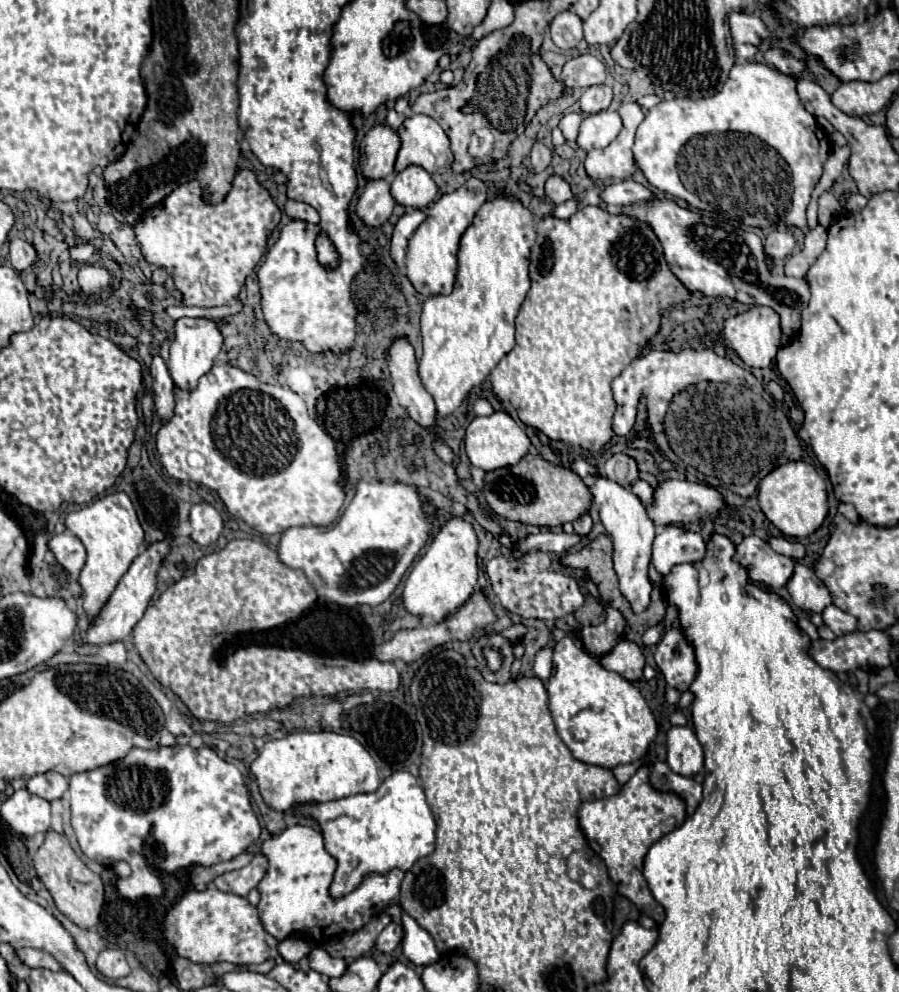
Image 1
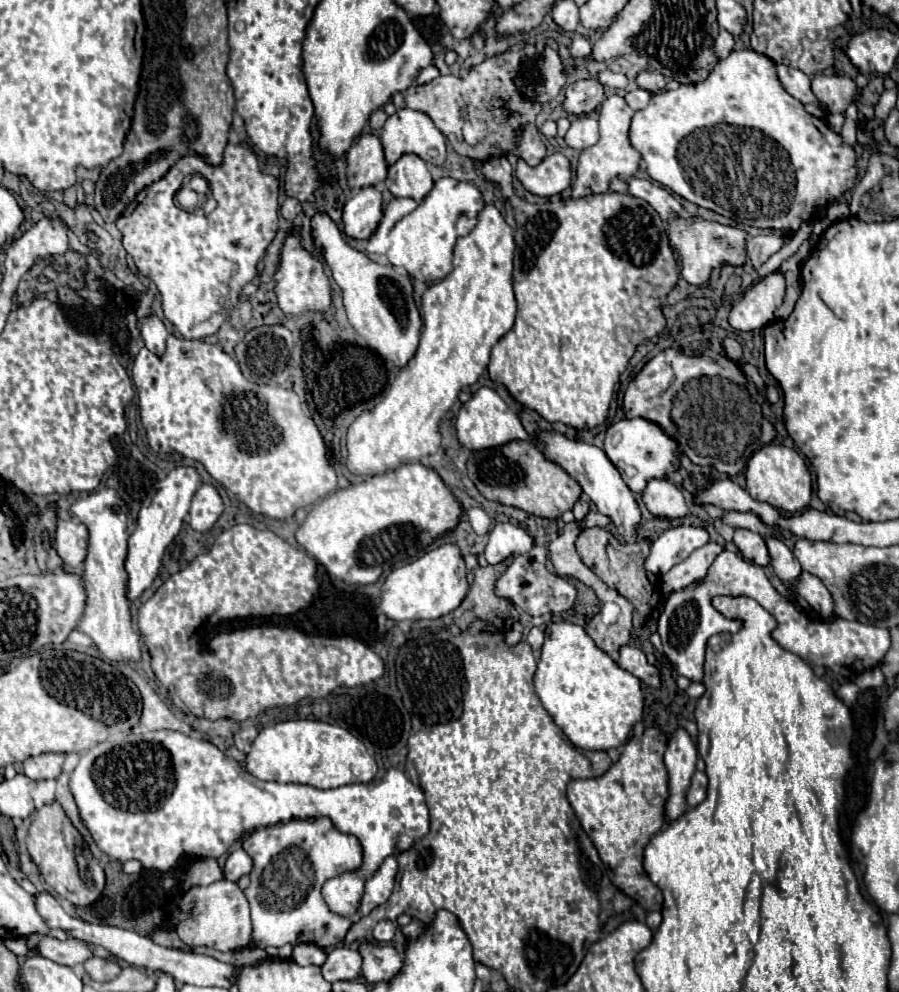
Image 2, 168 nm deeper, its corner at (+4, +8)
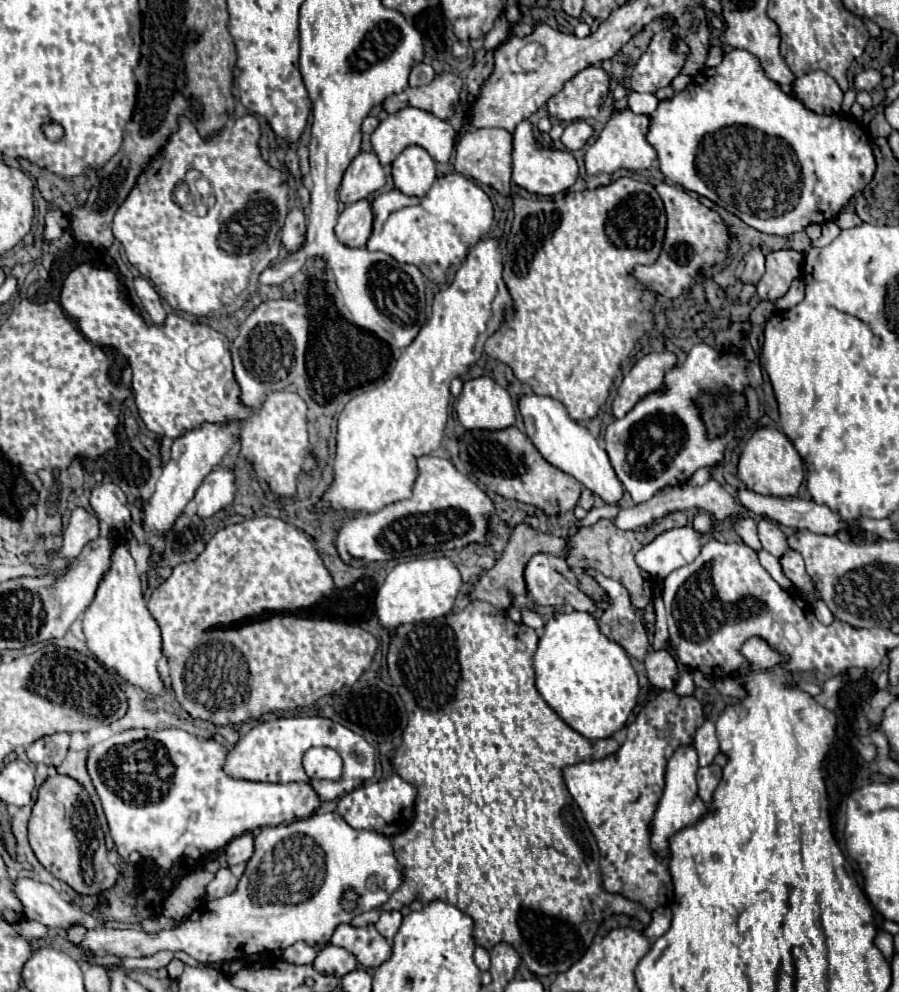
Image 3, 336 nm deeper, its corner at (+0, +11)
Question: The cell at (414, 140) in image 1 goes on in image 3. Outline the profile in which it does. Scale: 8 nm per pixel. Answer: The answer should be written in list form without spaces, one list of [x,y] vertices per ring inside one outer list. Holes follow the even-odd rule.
[[[405,107],[393,115],[389,115],[387,119],[383,119],[379,123],[379,127],[373,131],[371,135],[371,145],[373,151],[377,153],[381,165],[391,165],[395,161],[395,157],[409,145],[419,145],[423,147],[435,161],[439,163],[447,163],[451,153],[453,153],[453,145],[455,145],[455,131],[449,125],[449,121],[441,121],[437,117],[433,117],[431,113],[425,113],[417,107]]]

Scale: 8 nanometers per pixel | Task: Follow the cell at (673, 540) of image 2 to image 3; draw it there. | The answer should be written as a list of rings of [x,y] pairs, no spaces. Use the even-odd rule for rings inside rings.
[[[693,527],[669,529],[645,545],[635,561],[655,579],[665,579],[671,571],[691,563],[701,551],[701,535]]]

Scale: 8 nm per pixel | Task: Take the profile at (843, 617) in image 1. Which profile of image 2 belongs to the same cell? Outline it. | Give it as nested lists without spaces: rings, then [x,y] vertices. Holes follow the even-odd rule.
[[[801,572],[801,576],[795,580],[795,592],[805,598],[809,602],[809,606],[813,610],[817,610],[821,614],[821,618],[831,620],[833,614],[833,600],[829,590],[821,584],[821,580],[817,580],[817,576],[809,574],[809,572]]]

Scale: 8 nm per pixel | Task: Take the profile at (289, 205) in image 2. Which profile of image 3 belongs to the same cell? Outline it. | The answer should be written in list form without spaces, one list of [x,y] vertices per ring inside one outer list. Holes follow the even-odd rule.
[[[293,207],[287,213],[281,241],[283,241],[283,247],[287,247],[289,251],[295,251],[303,245],[303,239],[305,239],[305,215],[301,209]]]

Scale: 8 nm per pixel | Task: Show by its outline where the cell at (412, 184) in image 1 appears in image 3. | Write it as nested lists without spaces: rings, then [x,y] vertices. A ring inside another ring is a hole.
[[[411,145],[393,161],[393,181],[401,193],[423,197],[435,181],[435,161],[425,149]]]

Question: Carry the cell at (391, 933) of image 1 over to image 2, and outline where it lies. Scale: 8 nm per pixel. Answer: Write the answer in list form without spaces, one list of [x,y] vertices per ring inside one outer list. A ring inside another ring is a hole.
[[[381,920],[381,922],[373,928],[373,936],[375,936],[375,940],[379,940],[379,942],[389,942],[389,940],[393,940],[395,932],[397,932],[397,926],[395,926],[395,922],[391,922],[391,920]]]

